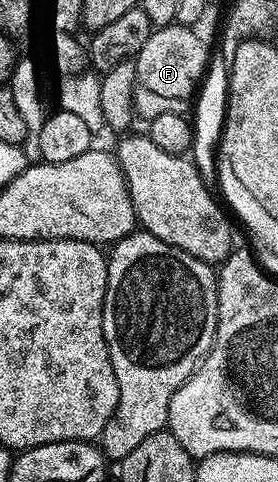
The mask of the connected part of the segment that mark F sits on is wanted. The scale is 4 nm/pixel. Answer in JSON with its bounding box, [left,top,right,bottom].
[134,24,210,120]

